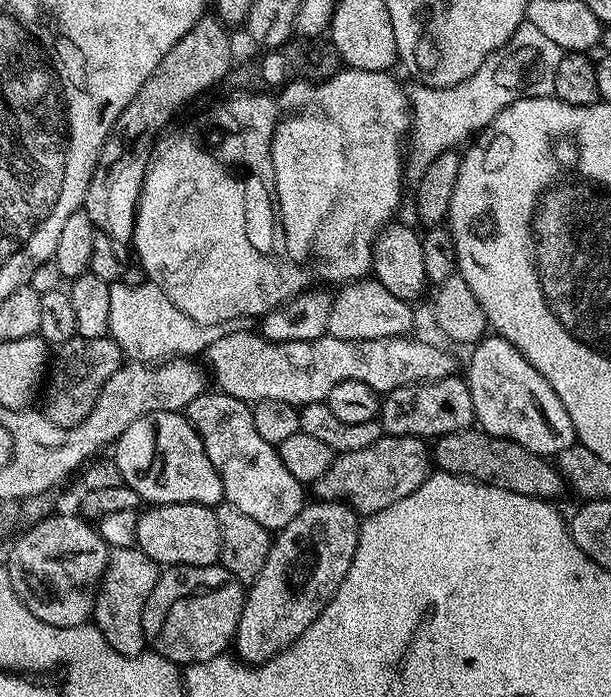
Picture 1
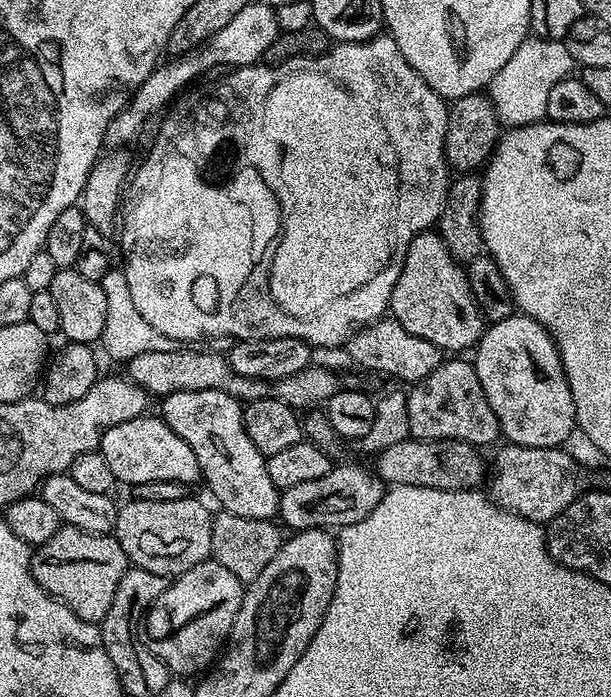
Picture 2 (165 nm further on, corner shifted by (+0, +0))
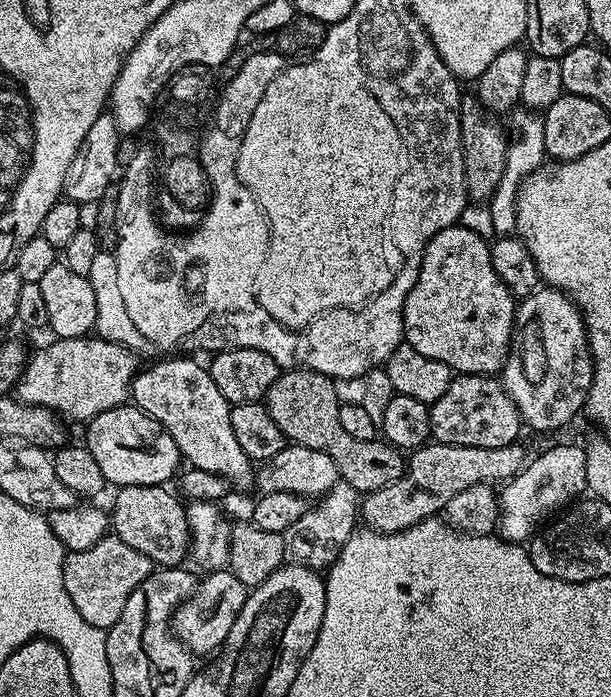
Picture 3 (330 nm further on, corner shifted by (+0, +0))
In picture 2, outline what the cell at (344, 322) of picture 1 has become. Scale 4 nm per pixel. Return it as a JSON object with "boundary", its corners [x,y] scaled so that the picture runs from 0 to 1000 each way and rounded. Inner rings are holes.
{"boundary":[[[624,456],[599,465],[568,489],[566,504],[576,511],[581,527],[597,528],[602,534],[624,534],[648,545],[663,545],[668,554],[684,549],[697,537],[717,531],[723,521],[723,502],[664,473],[646,456]]]}

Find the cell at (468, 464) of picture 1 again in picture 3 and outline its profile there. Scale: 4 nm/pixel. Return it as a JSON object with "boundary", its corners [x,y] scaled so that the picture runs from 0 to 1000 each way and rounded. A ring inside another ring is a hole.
{"boundary":[[[511,528],[460,532],[448,554],[442,554],[435,584],[442,600],[448,600],[455,614],[465,620],[466,633],[540,651],[540,657],[547,657],[547,669],[553,669],[556,687],[573,693],[589,709],[625,703],[625,697],[645,692],[661,677],[664,654],[656,644],[622,628],[573,628],[560,605],[553,605],[550,552],[543,539],[516,534]]]}

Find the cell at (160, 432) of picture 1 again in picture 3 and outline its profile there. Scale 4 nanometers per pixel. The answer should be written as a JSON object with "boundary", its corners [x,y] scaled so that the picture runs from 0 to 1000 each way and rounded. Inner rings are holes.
{"boundary":[[[205,577],[190,585],[173,588],[155,597],[152,603],[142,604],[144,631],[141,640],[154,659],[160,661],[160,670],[167,673],[172,690],[188,697],[268,697],[275,687],[286,684],[298,671],[298,656],[285,628],[262,610],[245,594],[239,594],[231,585]]]}

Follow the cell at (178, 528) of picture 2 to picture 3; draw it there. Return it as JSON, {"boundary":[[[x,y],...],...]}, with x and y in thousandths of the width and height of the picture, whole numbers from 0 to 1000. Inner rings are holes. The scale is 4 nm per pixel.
{"boundary":[[[201,697],[190,712],[190,719],[180,727],[180,758],[182,762],[206,783],[219,783],[219,789],[249,803],[255,812],[295,812],[303,808],[311,792],[311,770],[308,768],[308,730],[298,722],[296,713],[286,704],[273,706],[277,702],[268,697]]]}

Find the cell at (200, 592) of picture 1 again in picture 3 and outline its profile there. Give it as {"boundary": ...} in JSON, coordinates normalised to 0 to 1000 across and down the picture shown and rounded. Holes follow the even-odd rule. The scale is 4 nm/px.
{"boundary":[[[372,818],[344,821],[332,829],[336,832],[322,836],[319,846],[288,871],[288,879],[282,882],[282,911],[298,920],[321,944],[358,931],[376,910],[408,852],[408,845]]]}

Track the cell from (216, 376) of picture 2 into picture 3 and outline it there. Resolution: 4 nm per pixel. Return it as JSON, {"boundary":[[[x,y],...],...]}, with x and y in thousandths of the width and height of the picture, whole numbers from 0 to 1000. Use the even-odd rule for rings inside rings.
{"boundary":[[[162,485],[87,486],[83,492],[51,506],[23,557],[25,567],[39,578],[80,585],[113,604],[142,605],[211,572],[216,545],[226,532],[223,506]]]}

